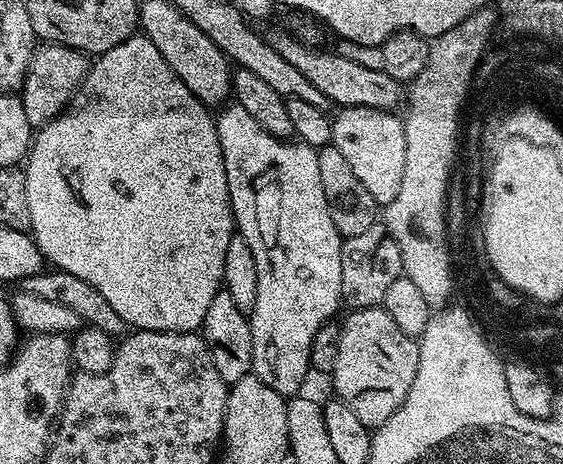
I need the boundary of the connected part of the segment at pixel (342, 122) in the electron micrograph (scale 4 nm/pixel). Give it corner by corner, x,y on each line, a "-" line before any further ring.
343,107
337,113
339,115
335,114
332,119
332,146
340,149
340,154
348,160
348,166
356,172
356,178
364,184
368,193
372,193
379,205
390,203
396,193
400,193
400,181
404,181
404,157
408,149
404,142
403,120
393,111
381,111
371,107

